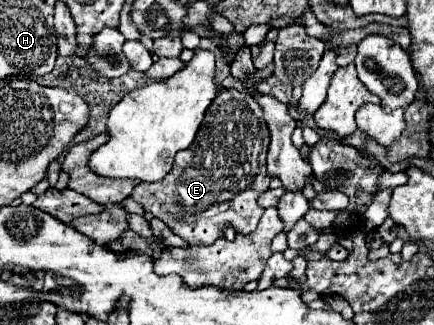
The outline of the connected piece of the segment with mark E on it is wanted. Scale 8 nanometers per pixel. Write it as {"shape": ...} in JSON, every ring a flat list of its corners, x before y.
{"shape":[[221,89,205,113,205,121,197,131,193,145,177,153,169,175,157,183,139,183,131,199,135,199,145,211,161,219,175,235,185,239,189,245,213,245,223,237,223,227,231,225,237,233,253,233,263,207,257,205,257,197,269,189,269,175,265,171,265,153,269,147,269,129,263,121,261,107,253,101,247,91]]}

